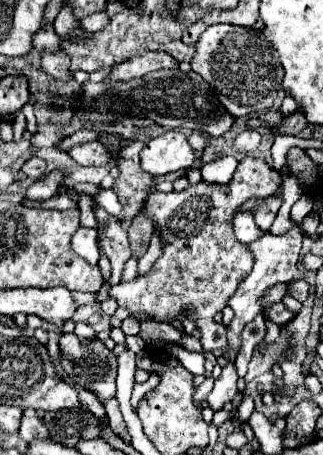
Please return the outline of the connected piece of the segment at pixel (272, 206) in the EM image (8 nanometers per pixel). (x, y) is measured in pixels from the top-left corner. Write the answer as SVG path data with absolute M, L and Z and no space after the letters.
M275 193L275 195L269 195L269 197L265 197L265 199L255 199L255 197L253 197L251 201L245 201L245 203L239 207L239 211L253 211L255 223L257 223L263 231L267 231L267 229L271 227L273 219L277 217L279 207L281 207L281 195Z

